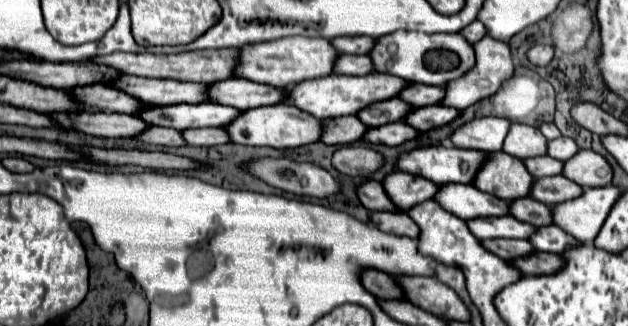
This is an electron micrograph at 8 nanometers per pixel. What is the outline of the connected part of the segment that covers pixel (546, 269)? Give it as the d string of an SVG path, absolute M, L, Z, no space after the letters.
M534 252L530 256L518 258L512 262L520 272L526 276L544 276L544 274L556 274L564 266L564 258L560 254L548 254L548 252Z

